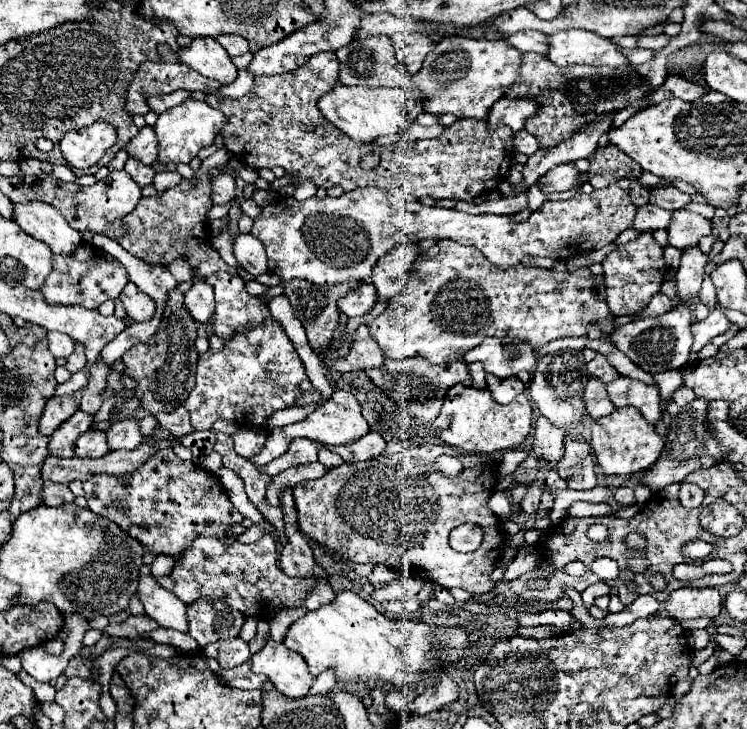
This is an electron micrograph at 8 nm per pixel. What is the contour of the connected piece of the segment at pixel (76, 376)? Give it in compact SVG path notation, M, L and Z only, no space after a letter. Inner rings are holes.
M83 367L81 371L73 373L73 375L71 375L71 379L69 379L67 383L59 385L59 387L55 389L55 395L73 395L75 391L83 389L83 385L87 385L87 383L89 383L89 379L87 379L87 377L89 377L87 367Z

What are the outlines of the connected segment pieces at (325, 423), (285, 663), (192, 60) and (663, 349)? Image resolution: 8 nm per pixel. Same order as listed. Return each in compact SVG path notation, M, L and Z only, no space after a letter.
M335 389L331 399L325 405L321 405L317 411L313 411L309 417L305 417L303 421L281 427L281 433L287 441L293 441L295 437L307 437L307 439L319 441L323 445L349 445L349 443L357 441L359 437L367 435L367 431L371 431L371 429L361 415L361 407L359 407L357 399L349 391L341 391L341 389Z
M267 637L263 649L251 657L251 663L255 673L265 675L277 687L277 691L293 699L307 695L315 681L303 657L271 637Z
M197 37L185 49L179 49L181 63L189 65L197 73L221 83L229 85L237 79L239 71L233 65L227 51L211 37Z
M681 305L679 309L667 311L659 317L649 317L649 319L639 319L631 321L627 325L621 325L619 329L607 333L609 341L625 353L635 365L639 365L647 373L659 373L667 369L679 369L689 361L691 355L691 345L693 345L693 335L691 335L691 311L689 305Z

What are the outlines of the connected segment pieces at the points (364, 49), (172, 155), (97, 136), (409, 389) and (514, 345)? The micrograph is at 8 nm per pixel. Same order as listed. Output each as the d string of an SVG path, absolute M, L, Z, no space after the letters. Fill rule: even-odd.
M387 35L377 37L365 37L365 39L353 39L349 45L335 51L341 69L339 69L339 81L343 85L369 85L369 87L401 87L401 89L413 89L411 75L399 65L391 39Z
M197 99L183 101L181 105L161 113L153 127L159 141L159 161L175 163L175 165L191 163L191 159L197 157L199 149L211 145L225 125L227 125L227 117L221 111L209 107L205 101L197 101Z
M91 125L85 129L69 131L61 139L63 157L75 169L87 169L95 165L103 153L115 143L117 133L111 125Z
M417 357L417 359L385 359L381 367L367 369L367 377L395 403L403 405L409 409L409 413L425 423L431 423L443 405L443 395L447 393L449 387L455 383L465 383L471 385L471 377L467 375L467 365L465 361L451 361L445 365L431 365L429 361Z
M489 337L487 341L483 341L483 345L467 351L463 359L467 363L481 361L487 373L493 373L501 379L513 377L521 371L531 373L537 365L535 349L529 343L519 341L515 337Z

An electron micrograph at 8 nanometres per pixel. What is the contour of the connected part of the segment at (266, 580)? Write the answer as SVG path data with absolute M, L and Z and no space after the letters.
M265 535L253 545L243 545L237 539L219 541L212 537L199 537L193 547L183 555L169 577L157 579L167 591L177 595L185 605L199 597L221 597L233 609L247 617L269 619L281 609L295 607L313 587L311 579L293 579L277 567L277 549L271 535Z

